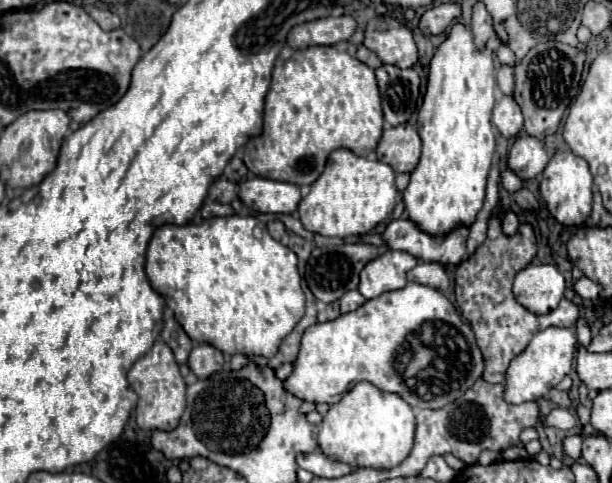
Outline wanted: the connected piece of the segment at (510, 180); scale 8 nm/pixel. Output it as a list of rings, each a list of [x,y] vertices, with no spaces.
[[[505,172],[505,174],[503,174],[503,188],[505,188],[507,192],[511,192],[511,194],[517,192],[517,190],[521,190],[525,184],[527,184],[527,180],[515,176],[513,172]]]

